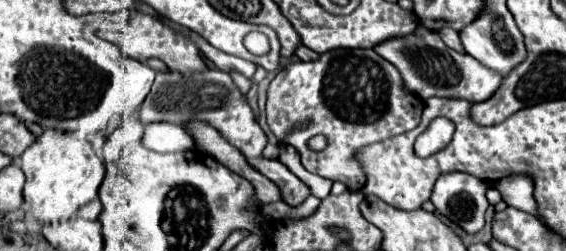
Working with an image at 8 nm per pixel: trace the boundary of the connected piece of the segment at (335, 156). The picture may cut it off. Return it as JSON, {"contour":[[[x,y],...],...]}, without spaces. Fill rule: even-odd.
{"contour":[[[339,48],[321,54],[315,62],[291,62],[273,78],[267,92],[267,124],[277,140],[287,142],[299,150],[303,168],[307,172],[333,182],[343,182],[351,192],[361,190],[365,184],[365,174],[353,158],[355,150],[359,146],[381,142],[413,130],[421,122],[421,112],[423,100],[403,86],[397,68],[393,64],[387,64],[387,60],[377,56],[373,50]],[[315,134],[323,134],[329,140],[329,146],[323,152],[311,152],[307,148],[307,140]]]}

